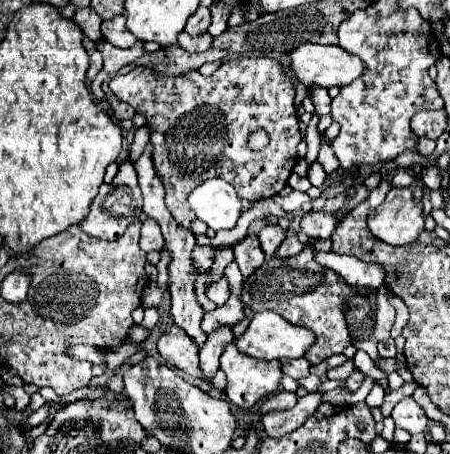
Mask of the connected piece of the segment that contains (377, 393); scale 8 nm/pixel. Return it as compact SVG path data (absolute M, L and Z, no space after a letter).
M373 380L373 388L371 388L371 392L369 392L369 396L367 396L367 400L365 400L365 402L367 402L369 406L381 406L383 398L385 398L383 386L381 386L377 380Z

